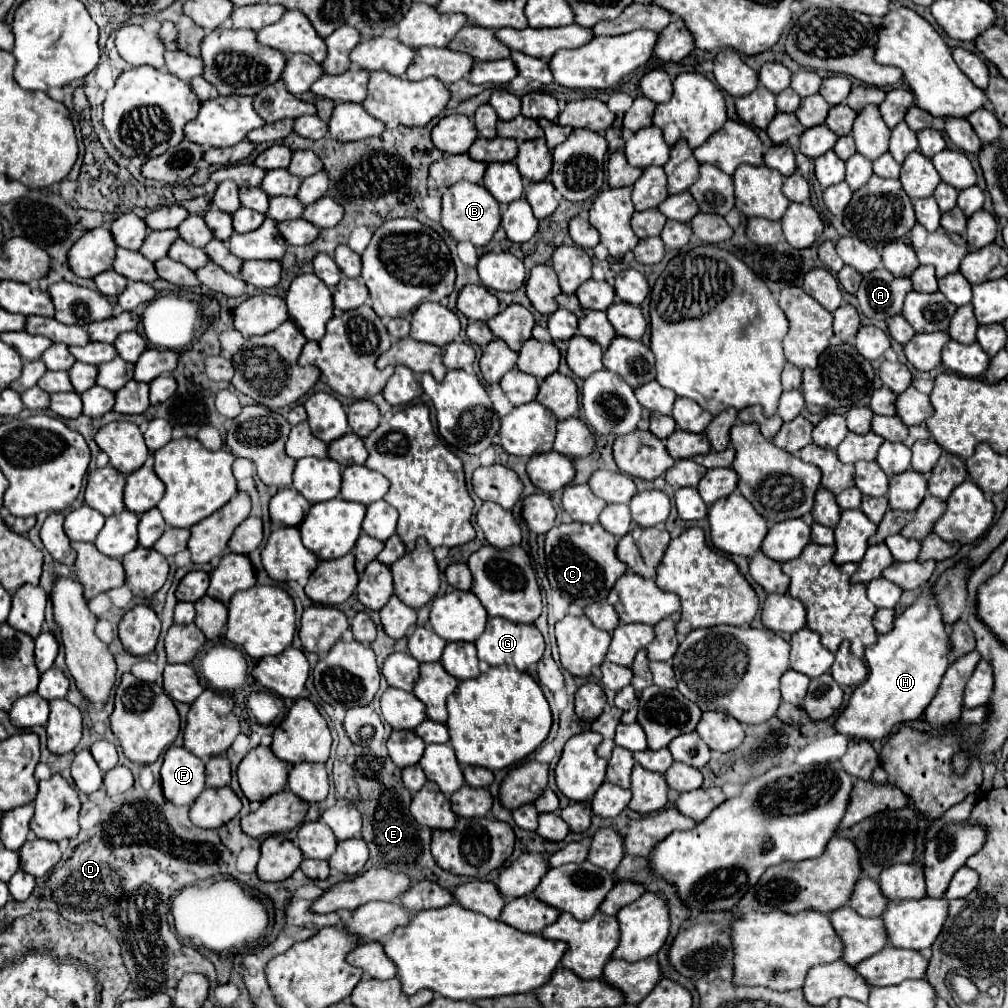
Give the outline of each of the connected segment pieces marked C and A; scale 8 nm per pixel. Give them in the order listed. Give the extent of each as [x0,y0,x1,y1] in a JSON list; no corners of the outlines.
[[546,524,626,608],[856,268,910,320]]

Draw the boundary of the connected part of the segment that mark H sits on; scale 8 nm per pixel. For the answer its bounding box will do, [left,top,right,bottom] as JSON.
[834,594,950,740]

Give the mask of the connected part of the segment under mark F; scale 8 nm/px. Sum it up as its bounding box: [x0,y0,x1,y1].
[162,746,204,806]

